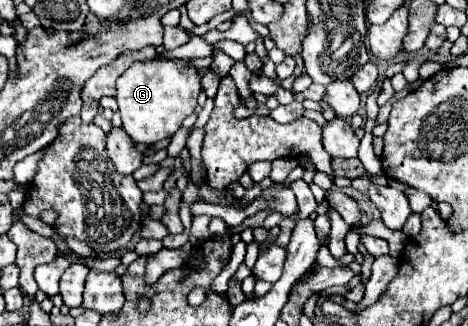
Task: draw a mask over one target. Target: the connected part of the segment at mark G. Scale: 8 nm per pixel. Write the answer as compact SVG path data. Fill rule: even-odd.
M156 56L152 60L134 62L126 74L116 80L116 100L122 114L122 128L134 142L156 144L162 138L174 136L182 120L196 108L196 98L202 90L200 74L188 60Z

